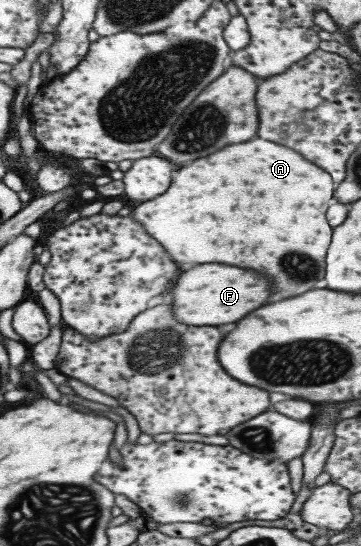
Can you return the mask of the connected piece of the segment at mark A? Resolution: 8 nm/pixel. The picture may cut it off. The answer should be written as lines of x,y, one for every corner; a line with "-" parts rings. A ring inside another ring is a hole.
250,139
218,149
218,153
210,153
178,169
162,195
134,207
134,221
138,221
176,263
238,265
272,277
274,293
298,295
312,289
314,283
324,277
324,253
330,243
330,227
324,219
324,211
334,184
328,173
296,151
264,139

